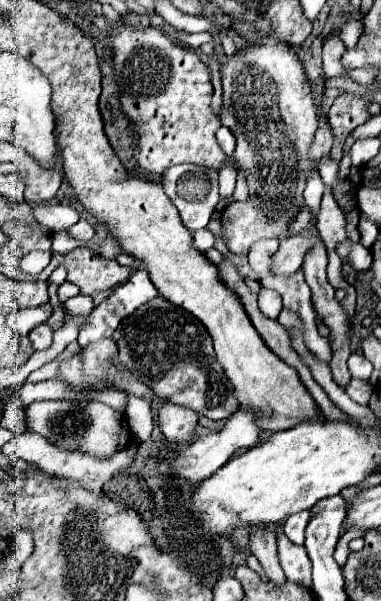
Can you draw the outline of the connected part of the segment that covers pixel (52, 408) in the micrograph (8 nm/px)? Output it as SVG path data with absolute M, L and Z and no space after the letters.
M40 401L26 409L26 425L30 431L46 437L62 449L90 451L96 457L108 457L124 449L130 441L130 433L124 425L124 413L116 411L100 401L70 403L70 401Z

